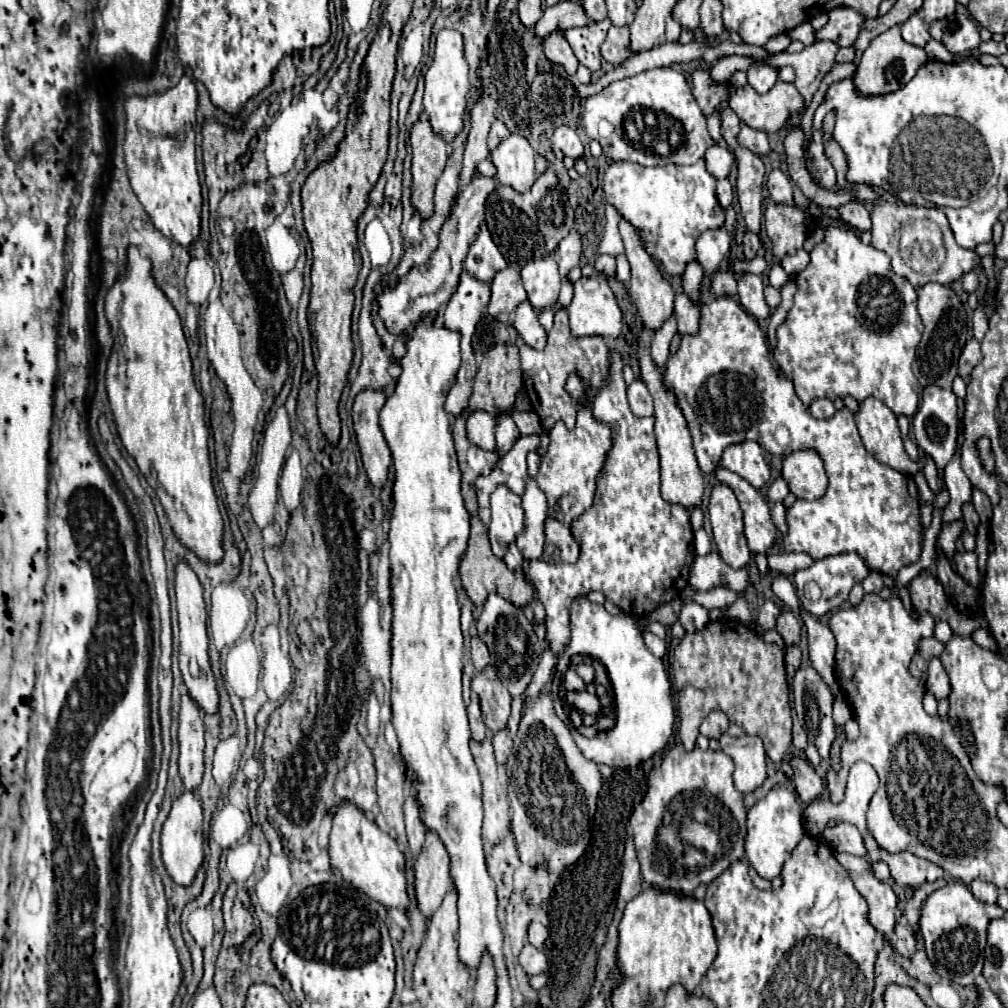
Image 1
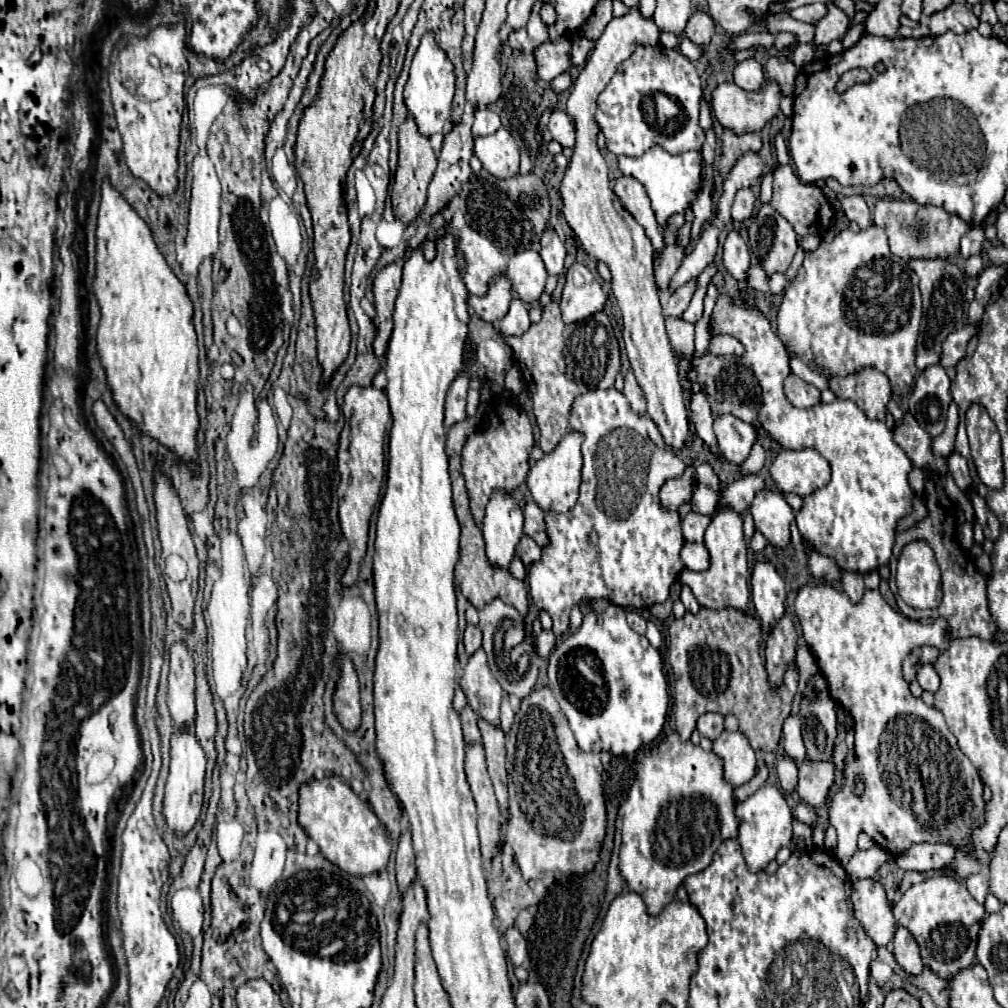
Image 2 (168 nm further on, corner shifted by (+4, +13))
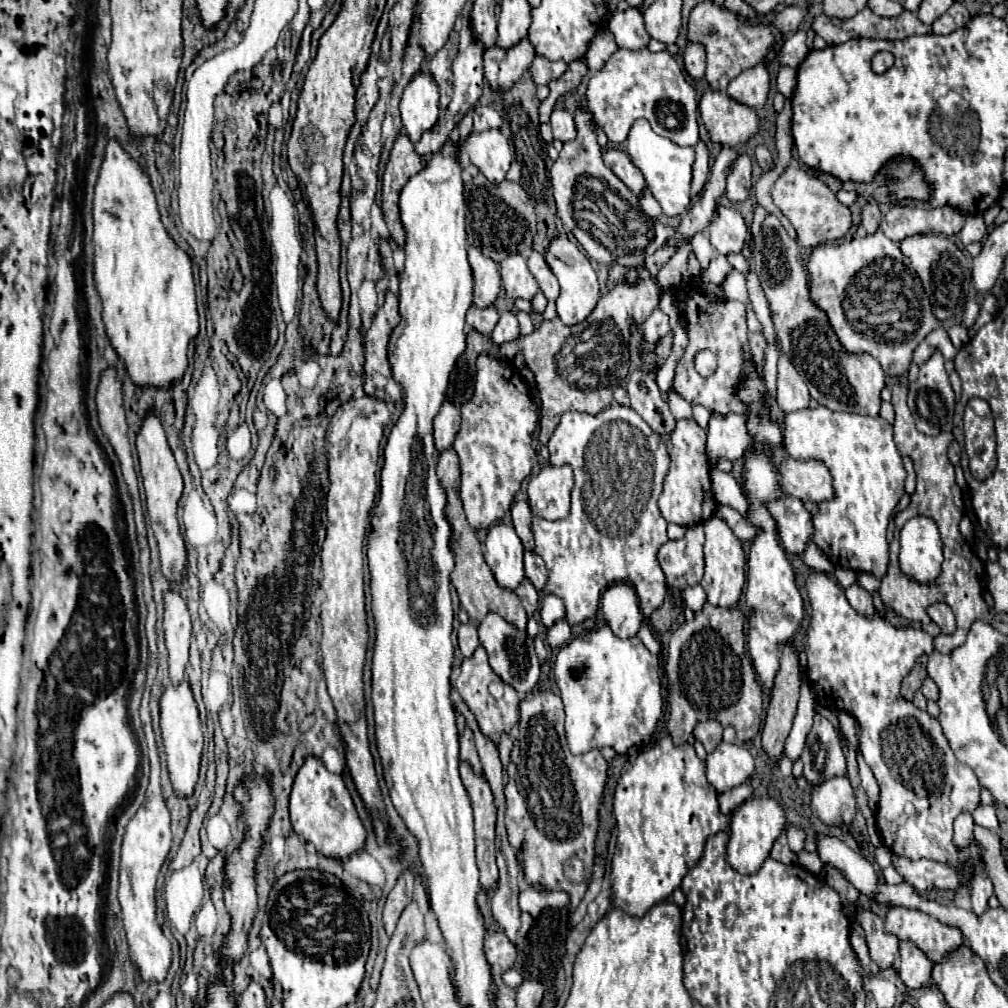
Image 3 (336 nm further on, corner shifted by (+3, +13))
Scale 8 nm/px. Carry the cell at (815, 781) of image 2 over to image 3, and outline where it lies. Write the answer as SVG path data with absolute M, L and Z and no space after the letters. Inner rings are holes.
M845 775L829 777L811 787L811 809L829 825L849 823L855 815L855 795Z

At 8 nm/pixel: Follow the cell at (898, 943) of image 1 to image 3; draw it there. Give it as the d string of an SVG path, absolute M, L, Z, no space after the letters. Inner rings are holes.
M901 941L899 943L899 977L909 989L919 989L927 983L927 977L933 969L933 963L925 957L925 953L911 941Z

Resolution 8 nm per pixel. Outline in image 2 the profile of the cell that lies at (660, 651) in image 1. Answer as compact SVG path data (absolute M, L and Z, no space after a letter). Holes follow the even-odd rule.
M628 611L628 625L636 631L636 633L640 633L640 635L644 635L646 633L646 621L644 621L644 617L642 615L638 615L636 611Z

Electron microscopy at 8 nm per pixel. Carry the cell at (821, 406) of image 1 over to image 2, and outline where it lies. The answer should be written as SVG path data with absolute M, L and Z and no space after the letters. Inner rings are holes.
M790 373L784 379L784 395L794 407L808 409L808 407L814 407L816 403L820 403L820 391L814 385L796 377L794 373Z

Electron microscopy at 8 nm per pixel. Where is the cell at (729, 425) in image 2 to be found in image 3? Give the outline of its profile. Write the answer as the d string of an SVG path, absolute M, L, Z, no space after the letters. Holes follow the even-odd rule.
M737 413L711 415L707 429L707 455L713 465L717 457L737 461L749 451L749 447L751 447L751 435L747 429L745 415Z

